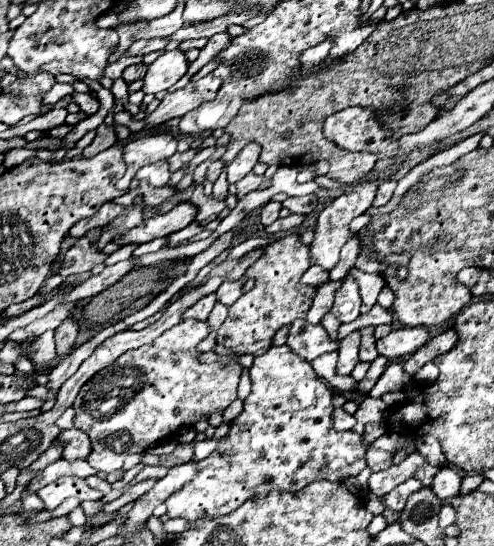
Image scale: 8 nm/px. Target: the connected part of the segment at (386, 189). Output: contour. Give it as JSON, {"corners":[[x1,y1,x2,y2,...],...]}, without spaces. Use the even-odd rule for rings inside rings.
{"corners":[[392,180,384,181,380,184,374,203,372,206,380,207,385,205,393,196,394,190,396,189,397,182]]}

